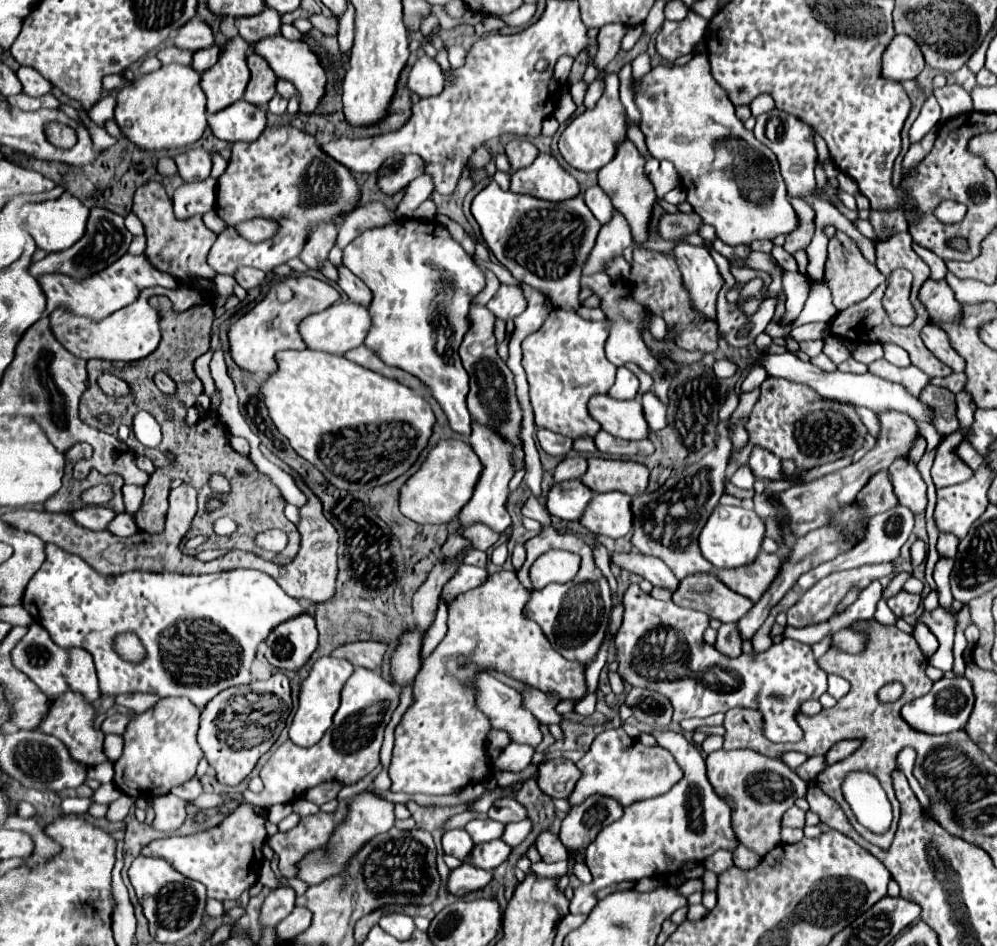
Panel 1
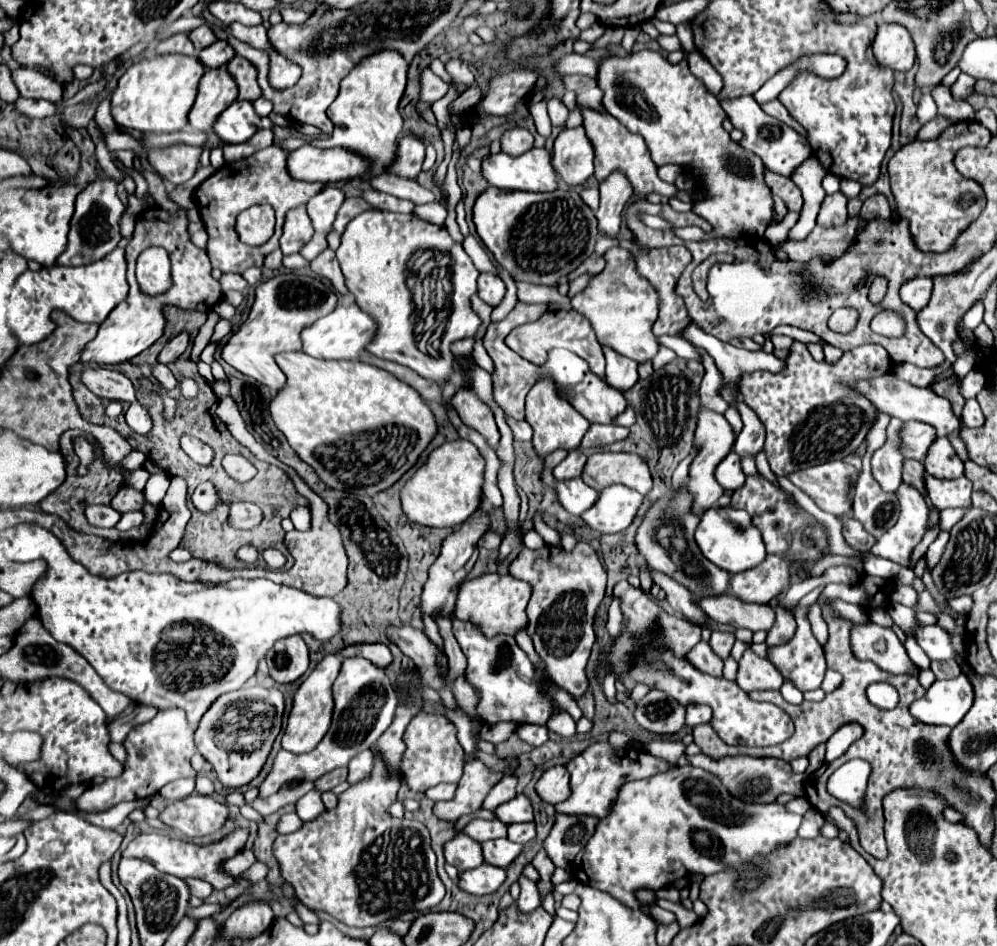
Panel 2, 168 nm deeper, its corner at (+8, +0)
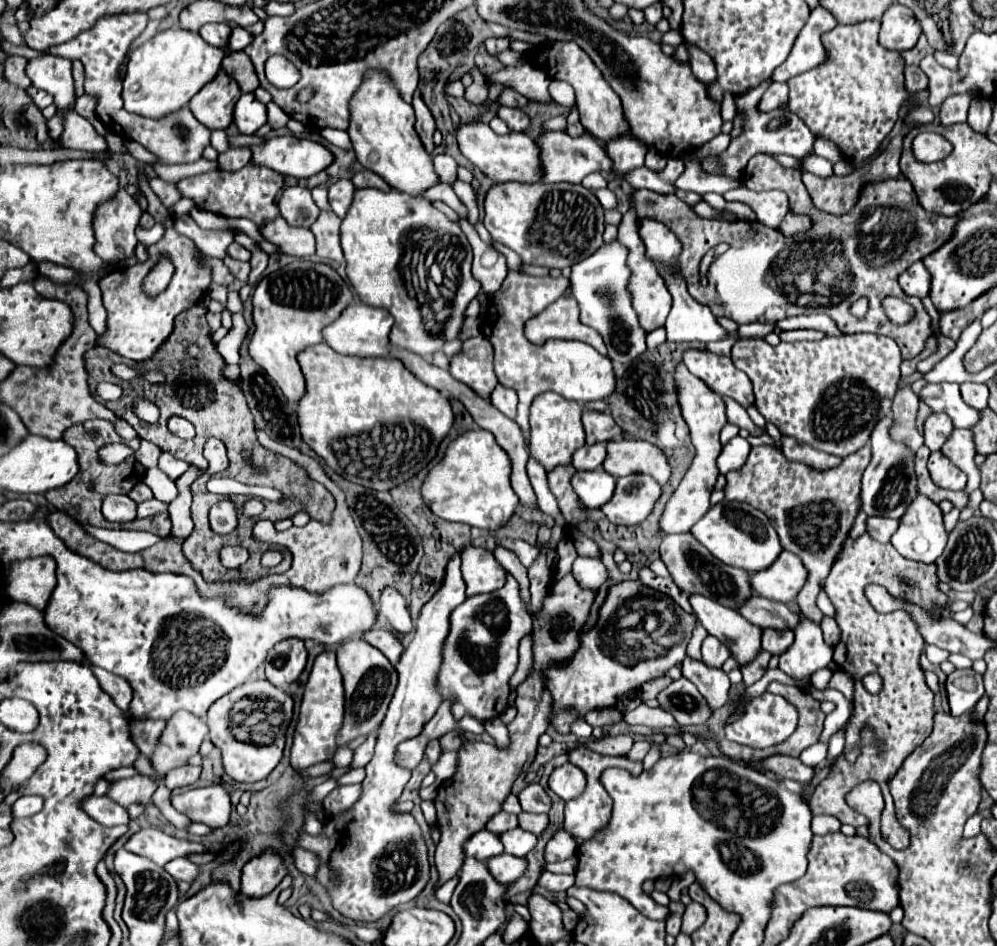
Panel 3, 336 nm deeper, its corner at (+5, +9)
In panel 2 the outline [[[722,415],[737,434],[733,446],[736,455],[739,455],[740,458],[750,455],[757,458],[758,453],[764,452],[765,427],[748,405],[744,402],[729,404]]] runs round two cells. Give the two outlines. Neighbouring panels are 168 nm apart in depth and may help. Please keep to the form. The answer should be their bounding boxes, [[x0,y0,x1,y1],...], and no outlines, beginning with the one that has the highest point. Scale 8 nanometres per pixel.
[[733,402,766,458],[722,404,742,434]]

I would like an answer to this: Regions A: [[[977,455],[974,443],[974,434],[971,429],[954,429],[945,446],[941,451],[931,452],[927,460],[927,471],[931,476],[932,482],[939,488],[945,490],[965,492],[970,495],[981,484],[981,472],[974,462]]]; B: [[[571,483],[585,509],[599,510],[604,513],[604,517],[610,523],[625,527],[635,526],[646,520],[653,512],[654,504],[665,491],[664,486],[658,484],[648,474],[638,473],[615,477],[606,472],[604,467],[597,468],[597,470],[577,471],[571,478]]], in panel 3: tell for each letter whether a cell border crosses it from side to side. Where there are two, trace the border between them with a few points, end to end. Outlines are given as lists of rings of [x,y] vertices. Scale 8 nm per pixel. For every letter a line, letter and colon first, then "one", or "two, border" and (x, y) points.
A: two, border (941, 450), (965, 473), (965, 489)
B: two, border (617, 477), (616, 487), (612, 496), (598, 509)

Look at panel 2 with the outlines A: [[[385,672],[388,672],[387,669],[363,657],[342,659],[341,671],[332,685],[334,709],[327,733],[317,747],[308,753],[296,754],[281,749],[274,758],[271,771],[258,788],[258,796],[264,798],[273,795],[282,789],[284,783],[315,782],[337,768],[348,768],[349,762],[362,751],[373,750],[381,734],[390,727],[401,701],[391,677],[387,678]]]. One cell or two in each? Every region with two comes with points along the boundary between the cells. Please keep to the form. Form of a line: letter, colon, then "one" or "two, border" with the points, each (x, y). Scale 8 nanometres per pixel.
A: one

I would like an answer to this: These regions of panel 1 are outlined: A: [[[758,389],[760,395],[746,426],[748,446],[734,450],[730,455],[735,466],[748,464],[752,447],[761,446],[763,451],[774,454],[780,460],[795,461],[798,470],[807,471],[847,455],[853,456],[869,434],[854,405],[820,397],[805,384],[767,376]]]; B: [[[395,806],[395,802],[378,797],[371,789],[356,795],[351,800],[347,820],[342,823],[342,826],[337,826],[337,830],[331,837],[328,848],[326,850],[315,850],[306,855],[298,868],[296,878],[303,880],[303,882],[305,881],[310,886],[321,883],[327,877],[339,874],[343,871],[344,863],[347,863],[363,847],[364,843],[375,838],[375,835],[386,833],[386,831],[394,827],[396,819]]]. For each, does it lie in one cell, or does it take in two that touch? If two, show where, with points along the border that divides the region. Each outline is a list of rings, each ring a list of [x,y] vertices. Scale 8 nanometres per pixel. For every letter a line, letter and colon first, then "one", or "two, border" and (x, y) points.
A: one
B: one

